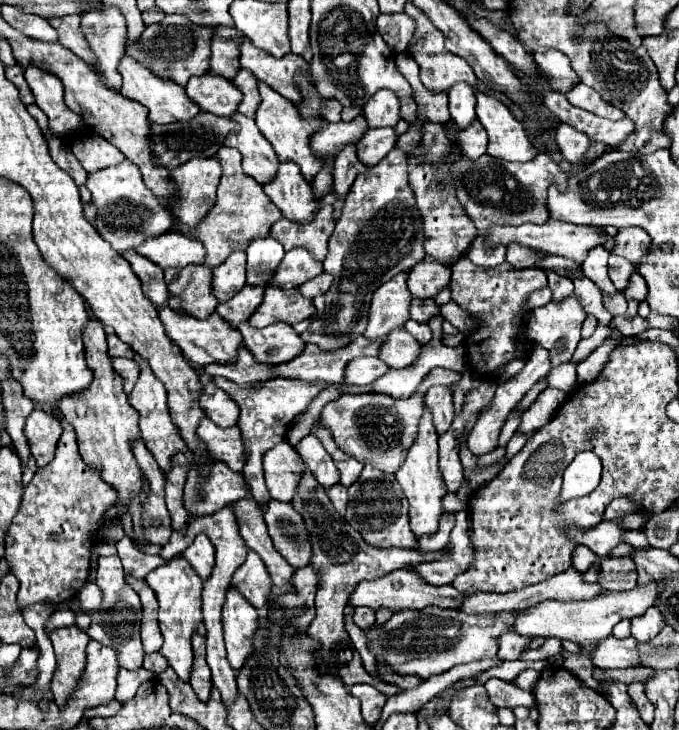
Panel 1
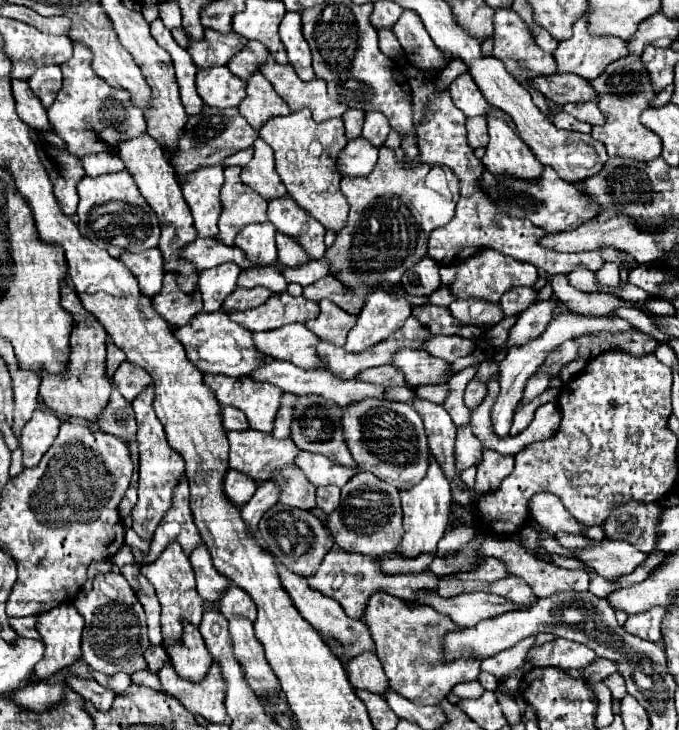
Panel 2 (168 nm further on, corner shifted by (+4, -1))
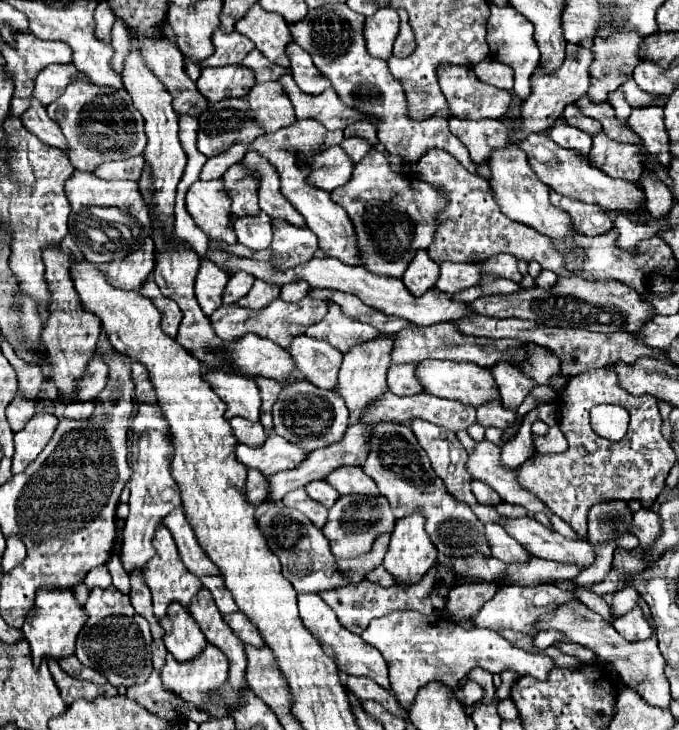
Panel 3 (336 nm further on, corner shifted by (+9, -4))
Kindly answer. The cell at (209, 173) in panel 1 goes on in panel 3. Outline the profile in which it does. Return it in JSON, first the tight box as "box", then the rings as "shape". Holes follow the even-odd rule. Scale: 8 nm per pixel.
{"box":[187,179,237,243],"shape":[[[223,179],[193,183],[187,191],[187,211],[197,227],[207,233],[207,237],[237,243],[231,217],[231,199],[225,191]]]}

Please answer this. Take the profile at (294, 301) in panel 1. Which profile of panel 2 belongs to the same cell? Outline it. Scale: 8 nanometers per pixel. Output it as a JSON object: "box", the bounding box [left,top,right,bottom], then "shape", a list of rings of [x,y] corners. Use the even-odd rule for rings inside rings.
{"box":[230,292,318,332],"shape":[[[288,292],[272,294],[262,306],[244,312],[230,312],[234,322],[250,332],[274,330],[292,322],[306,322],[318,316],[318,302],[306,300],[304,296],[290,296]]]}

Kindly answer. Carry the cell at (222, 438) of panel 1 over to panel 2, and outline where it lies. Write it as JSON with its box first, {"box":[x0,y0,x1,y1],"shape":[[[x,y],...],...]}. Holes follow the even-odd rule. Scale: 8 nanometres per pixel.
{"box":[226,432,298,482],"shape":[[[226,432],[226,438],[230,442],[230,468],[262,482],[270,480],[276,468],[294,462],[298,454],[298,448],[290,438],[278,440],[266,432]]]}

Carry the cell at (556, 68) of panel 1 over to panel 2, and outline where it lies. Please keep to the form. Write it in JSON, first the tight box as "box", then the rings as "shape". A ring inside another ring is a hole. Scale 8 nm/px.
{"box":[494,8,556,116],"shape":[[[498,8],[494,12],[494,56],[498,60],[502,60],[506,64],[506,68],[510,68],[510,74],[524,84],[531,94],[534,104],[547,116],[549,109],[547,99],[541,92],[531,88],[529,85],[532,76],[542,76],[542,74],[556,74],[556,60],[552,54],[542,54],[542,50],[536,46],[536,42],[532,40],[532,34],[526,30],[524,22],[520,20],[520,16],[510,10],[510,8]]]}

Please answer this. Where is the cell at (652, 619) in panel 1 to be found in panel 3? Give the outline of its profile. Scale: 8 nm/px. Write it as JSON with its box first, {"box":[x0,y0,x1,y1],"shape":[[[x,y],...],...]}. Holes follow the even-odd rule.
{"box":[613,607,653,641],"shape":[[[639,607],[631,609],[625,617],[619,617],[613,621],[615,631],[619,631],[619,635],[623,635],[627,641],[639,641],[639,639],[647,639],[653,633],[653,627],[649,625],[649,621],[643,617],[643,611]]]}

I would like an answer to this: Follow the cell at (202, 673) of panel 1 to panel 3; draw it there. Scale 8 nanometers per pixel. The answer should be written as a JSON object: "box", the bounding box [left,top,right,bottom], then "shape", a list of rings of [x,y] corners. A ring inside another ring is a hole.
{"box":[159,603,207,661],"shape":[[[171,603],[165,619],[159,623],[165,629],[165,647],[177,661],[189,661],[197,657],[207,645],[207,639],[201,635],[199,625],[195,619],[191,619],[191,613],[185,607],[179,607],[179,603]]]}

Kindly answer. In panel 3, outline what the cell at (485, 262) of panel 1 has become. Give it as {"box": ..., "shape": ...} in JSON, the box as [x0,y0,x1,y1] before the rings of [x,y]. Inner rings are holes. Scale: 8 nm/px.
{"box":[551,191,613,235],"shape":[[[551,191],[551,203],[555,207],[565,209],[575,225],[577,233],[583,235],[601,235],[613,229],[613,221],[607,211],[603,211],[599,205],[589,205],[583,201],[575,201],[571,197],[563,197],[555,191]]]}

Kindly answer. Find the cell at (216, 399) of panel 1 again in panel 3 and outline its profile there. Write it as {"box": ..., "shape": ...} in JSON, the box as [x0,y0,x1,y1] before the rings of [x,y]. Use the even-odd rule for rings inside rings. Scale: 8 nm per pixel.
{"box":[229,417,267,447],"shape":[[[233,417],[229,423],[231,423],[233,433],[239,439],[239,443],[245,443],[249,447],[259,447],[267,439],[267,431],[263,429],[261,423],[251,423],[243,417]]]}

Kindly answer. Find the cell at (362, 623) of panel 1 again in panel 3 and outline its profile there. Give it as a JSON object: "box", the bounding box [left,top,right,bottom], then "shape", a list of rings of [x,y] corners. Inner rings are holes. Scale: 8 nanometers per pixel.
{"box":[297,593,391,691],"shape":[[[317,593],[297,595],[297,601],[299,601],[299,613],[301,613],[301,619],[303,619],[305,627],[319,639],[319,643],[323,647],[333,651],[333,657],[335,657],[337,667],[339,667],[341,673],[345,673],[345,675],[365,675],[365,677],[373,679],[377,685],[381,685],[383,689],[391,691],[387,663],[379,655],[379,651],[375,651],[375,647],[371,647],[369,643],[363,643],[363,639],[359,635],[355,635],[355,633],[347,631],[345,627],[341,627],[335,613],[331,611],[331,607],[327,603],[323,603],[323,599]]]}

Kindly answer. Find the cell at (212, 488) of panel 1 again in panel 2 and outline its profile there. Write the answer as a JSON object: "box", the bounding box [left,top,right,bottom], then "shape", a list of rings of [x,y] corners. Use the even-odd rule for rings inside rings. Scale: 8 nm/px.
{"box":[224,470,256,506],"shape":[[[228,470],[224,478],[224,492],[232,504],[240,506],[252,498],[252,492],[256,492],[256,482],[238,470]]]}

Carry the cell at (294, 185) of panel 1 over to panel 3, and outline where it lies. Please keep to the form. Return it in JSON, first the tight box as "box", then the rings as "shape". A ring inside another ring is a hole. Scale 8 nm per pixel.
{"box":[271,221,317,267],"shape":[[[273,221],[273,241],[271,247],[273,257],[271,263],[277,267],[297,267],[307,263],[317,251],[317,239],[309,229],[299,229],[289,225],[287,221]]]}

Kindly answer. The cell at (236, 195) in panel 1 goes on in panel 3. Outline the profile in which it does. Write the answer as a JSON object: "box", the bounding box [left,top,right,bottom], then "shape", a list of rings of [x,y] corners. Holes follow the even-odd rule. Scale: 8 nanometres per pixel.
{"box":[223,161,259,217],"shape":[[[243,161],[235,163],[225,175],[223,175],[227,193],[233,201],[231,209],[233,209],[233,217],[243,217],[243,215],[255,215],[259,211],[257,205],[257,177],[245,169]]]}

